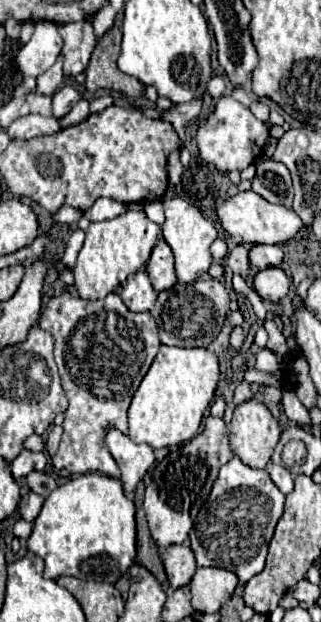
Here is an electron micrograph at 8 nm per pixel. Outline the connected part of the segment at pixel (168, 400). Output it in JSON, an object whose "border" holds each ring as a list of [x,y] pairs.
{"border":[[[161,346],[129,408],[129,438],[151,448],[189,442],[201,426],[219,382],[217,356],[205,348]]]}

